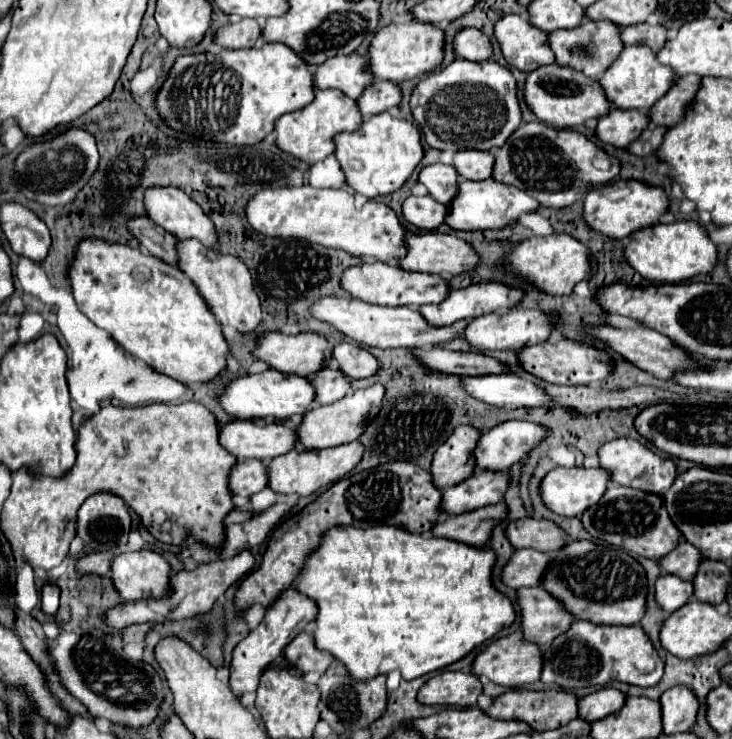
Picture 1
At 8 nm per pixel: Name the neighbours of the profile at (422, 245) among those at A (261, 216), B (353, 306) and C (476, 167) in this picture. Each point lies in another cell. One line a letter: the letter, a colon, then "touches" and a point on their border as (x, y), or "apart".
A: touches (405, 249)
B: apart
C: apart

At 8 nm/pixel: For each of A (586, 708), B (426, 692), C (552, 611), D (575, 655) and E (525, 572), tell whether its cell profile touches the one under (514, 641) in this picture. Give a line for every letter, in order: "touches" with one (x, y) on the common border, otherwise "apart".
A: apart
B: touches (476, 676)
C: touches (529, 641)
D: touches (542, 663)
E: apart

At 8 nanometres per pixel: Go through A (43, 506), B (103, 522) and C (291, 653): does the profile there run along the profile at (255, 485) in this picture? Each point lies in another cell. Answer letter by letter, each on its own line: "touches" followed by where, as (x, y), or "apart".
A: touches (229, 486)
B: apart
C: apart

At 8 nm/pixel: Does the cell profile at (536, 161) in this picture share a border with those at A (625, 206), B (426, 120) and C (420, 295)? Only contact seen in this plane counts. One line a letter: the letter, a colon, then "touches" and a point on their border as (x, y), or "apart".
A: touches (597, 186)
B: touches (508, 137)
C: apart

